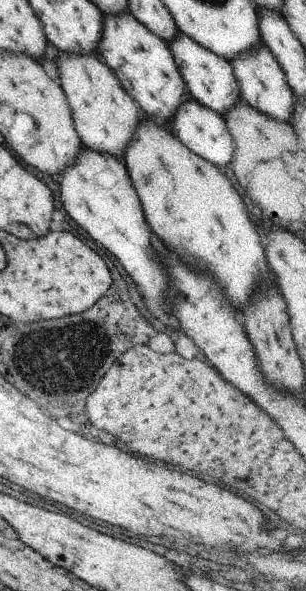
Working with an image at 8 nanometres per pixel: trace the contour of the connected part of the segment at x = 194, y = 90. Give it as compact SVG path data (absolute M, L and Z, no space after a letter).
M179 32L168 42L167 46L187 90L187 97L195 99L200 105L210 108L221 116L230 106L240 100L232 68L224 58Z

